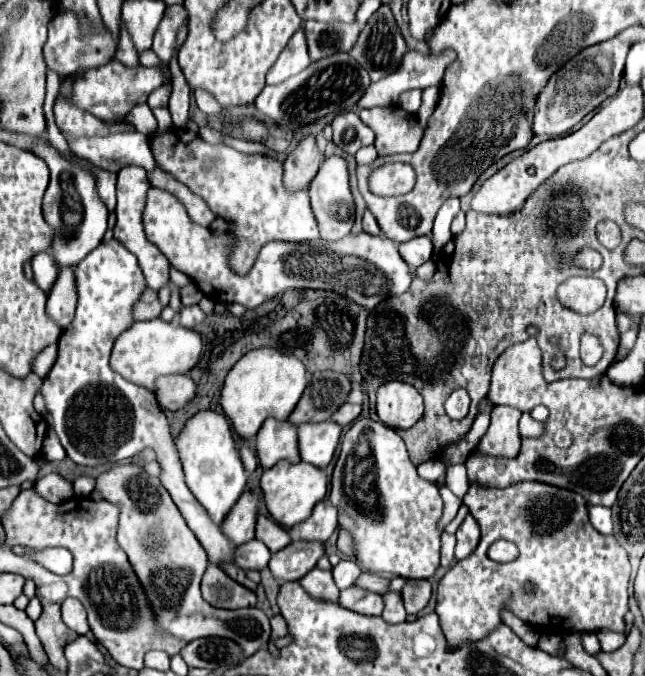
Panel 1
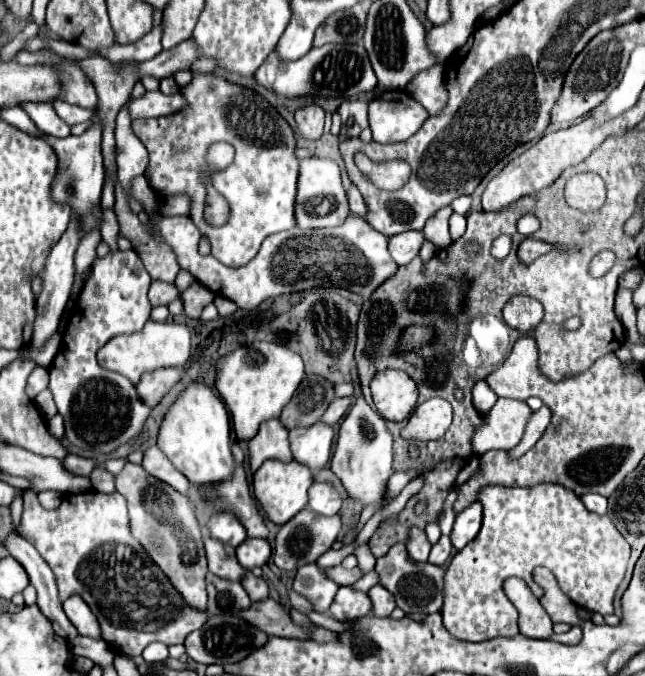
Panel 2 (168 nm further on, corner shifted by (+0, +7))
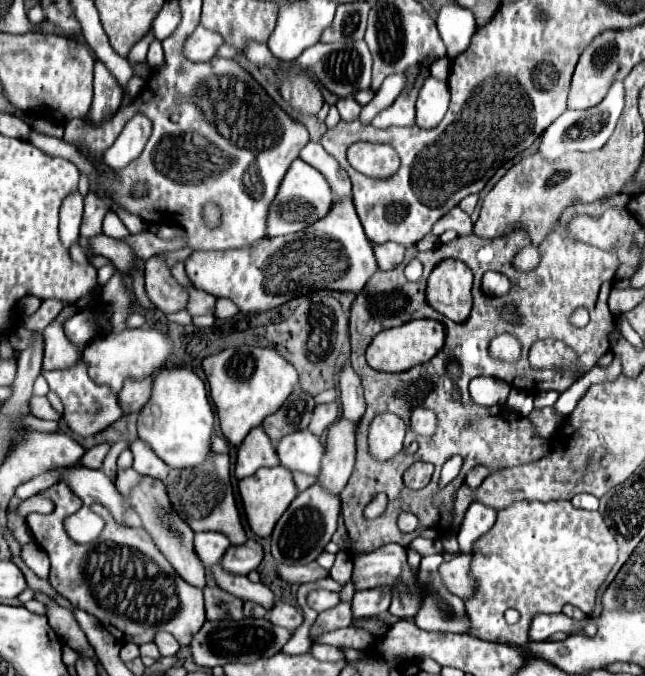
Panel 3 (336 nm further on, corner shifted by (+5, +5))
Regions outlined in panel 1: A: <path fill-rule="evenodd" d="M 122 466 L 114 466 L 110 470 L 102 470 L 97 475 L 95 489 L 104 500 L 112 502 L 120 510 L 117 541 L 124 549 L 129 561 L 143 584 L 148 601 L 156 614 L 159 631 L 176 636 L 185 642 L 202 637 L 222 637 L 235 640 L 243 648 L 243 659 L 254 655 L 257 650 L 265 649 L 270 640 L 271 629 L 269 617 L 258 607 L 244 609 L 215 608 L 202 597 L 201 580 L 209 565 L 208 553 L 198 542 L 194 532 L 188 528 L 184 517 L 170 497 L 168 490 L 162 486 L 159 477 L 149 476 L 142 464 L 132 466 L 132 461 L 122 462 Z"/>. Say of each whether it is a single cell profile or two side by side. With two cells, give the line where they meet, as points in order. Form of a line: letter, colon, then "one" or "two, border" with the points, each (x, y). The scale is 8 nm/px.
A: one

